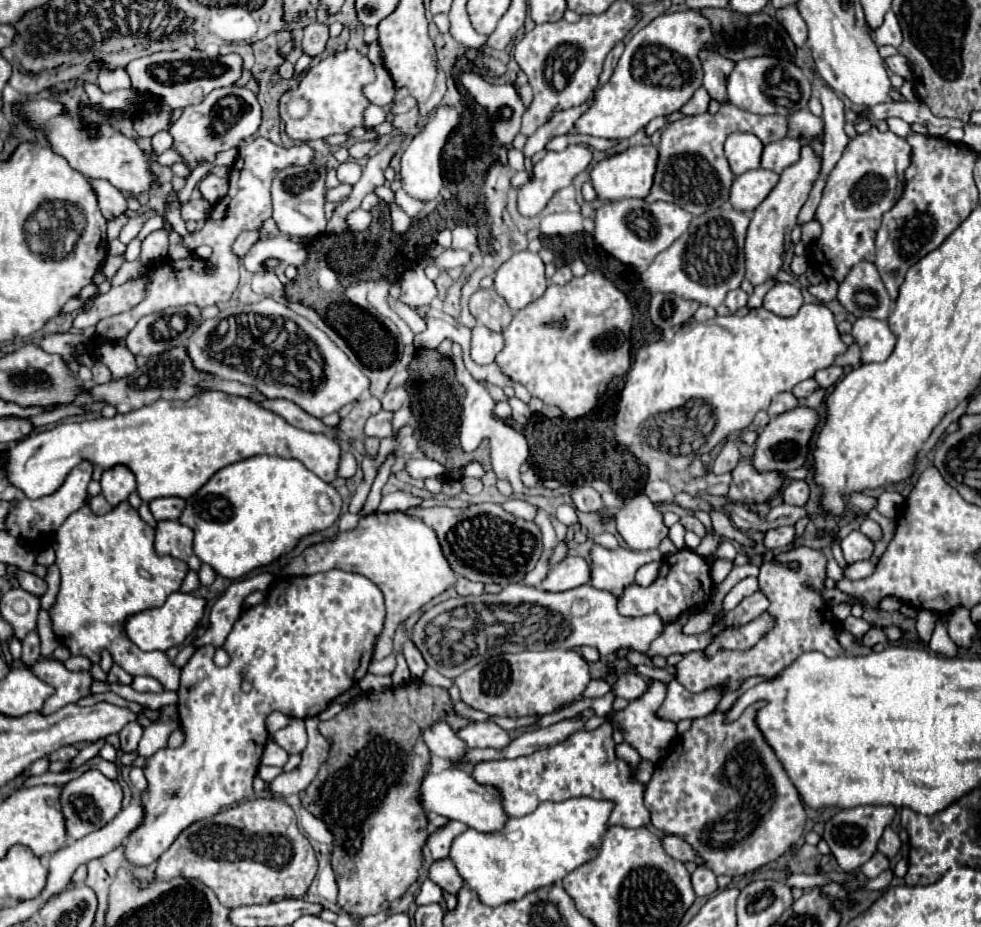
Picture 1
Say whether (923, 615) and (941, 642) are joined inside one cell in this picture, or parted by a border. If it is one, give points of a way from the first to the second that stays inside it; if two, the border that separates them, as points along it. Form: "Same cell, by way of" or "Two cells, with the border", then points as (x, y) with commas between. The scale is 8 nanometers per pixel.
Two cells, with the border (929, 646), (931, 643), (931, 637), (934, 628), (936, 627), (936, 624), (943, 618)

